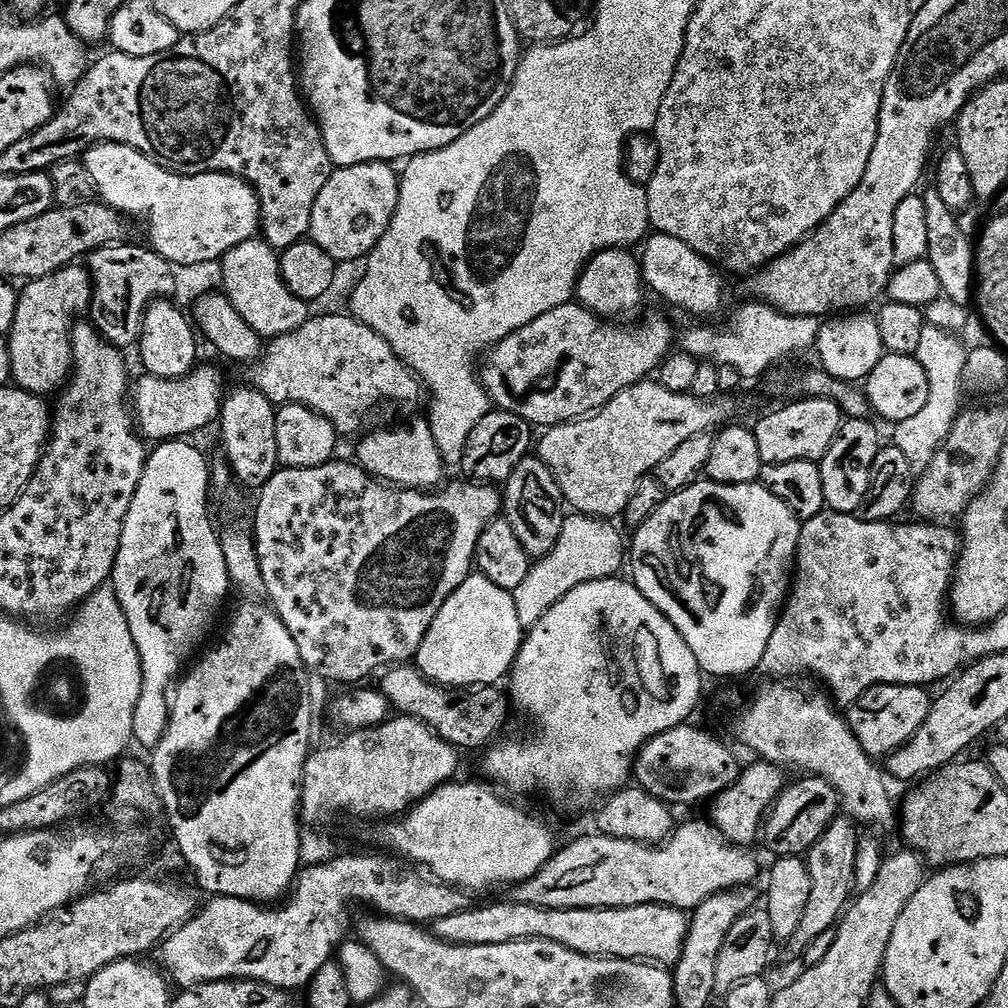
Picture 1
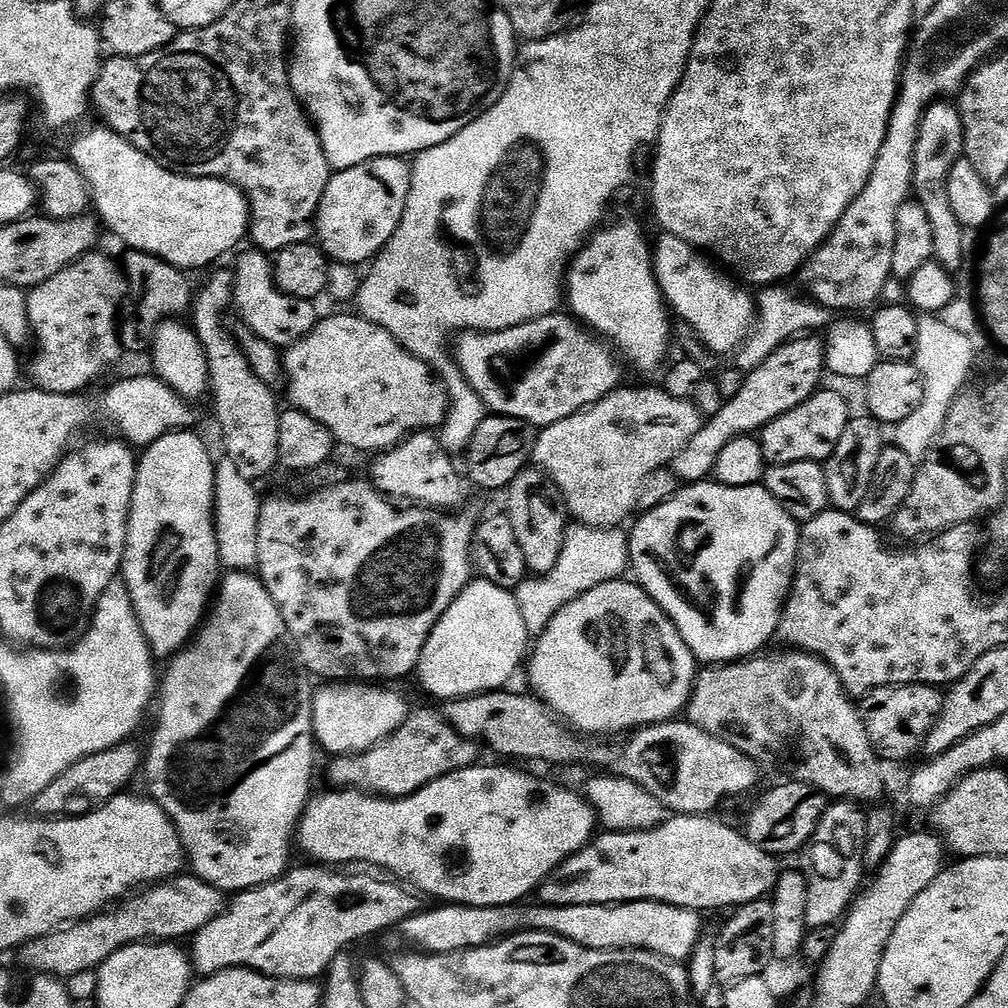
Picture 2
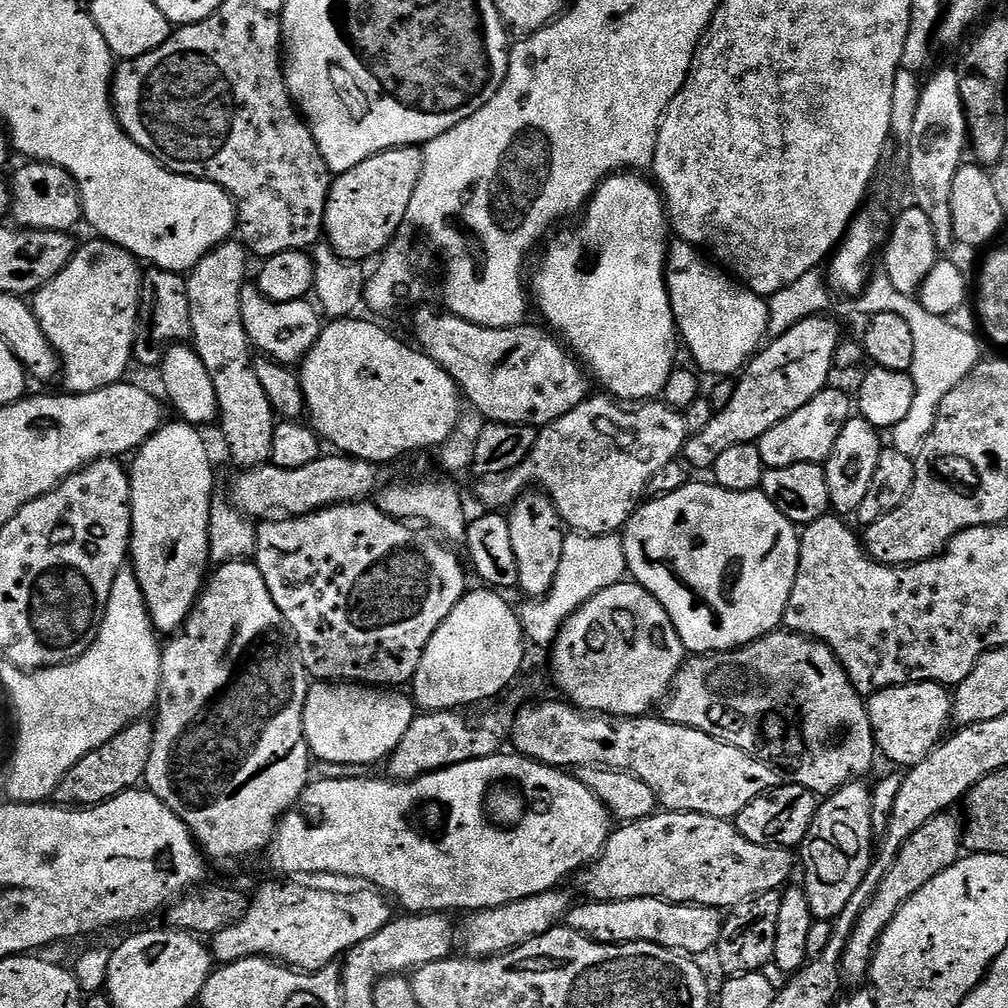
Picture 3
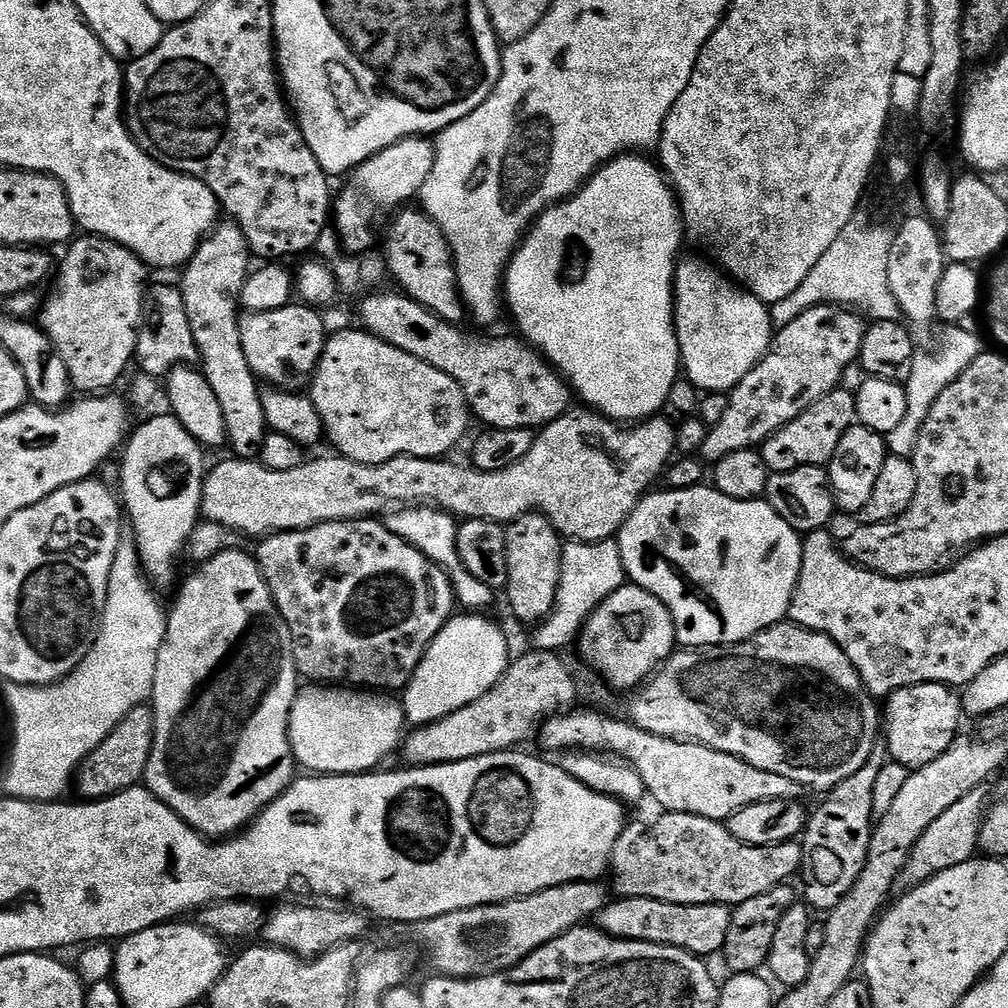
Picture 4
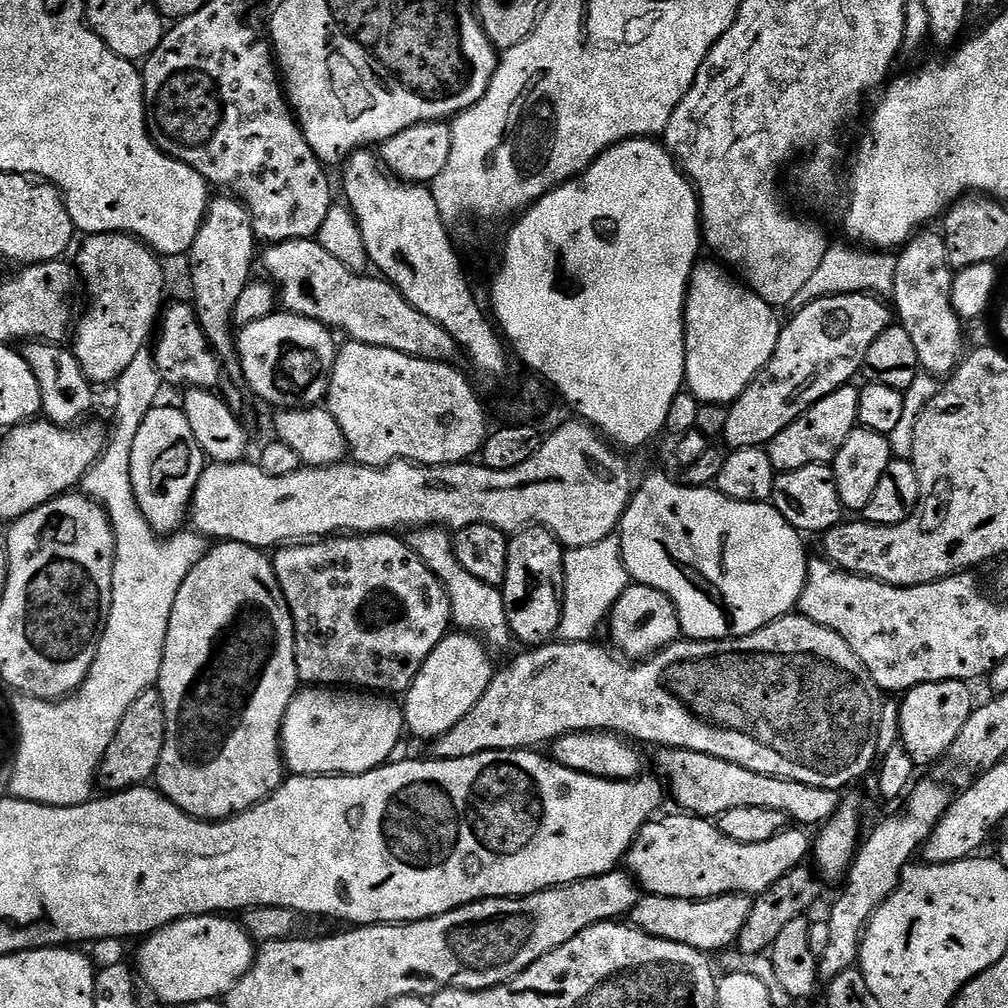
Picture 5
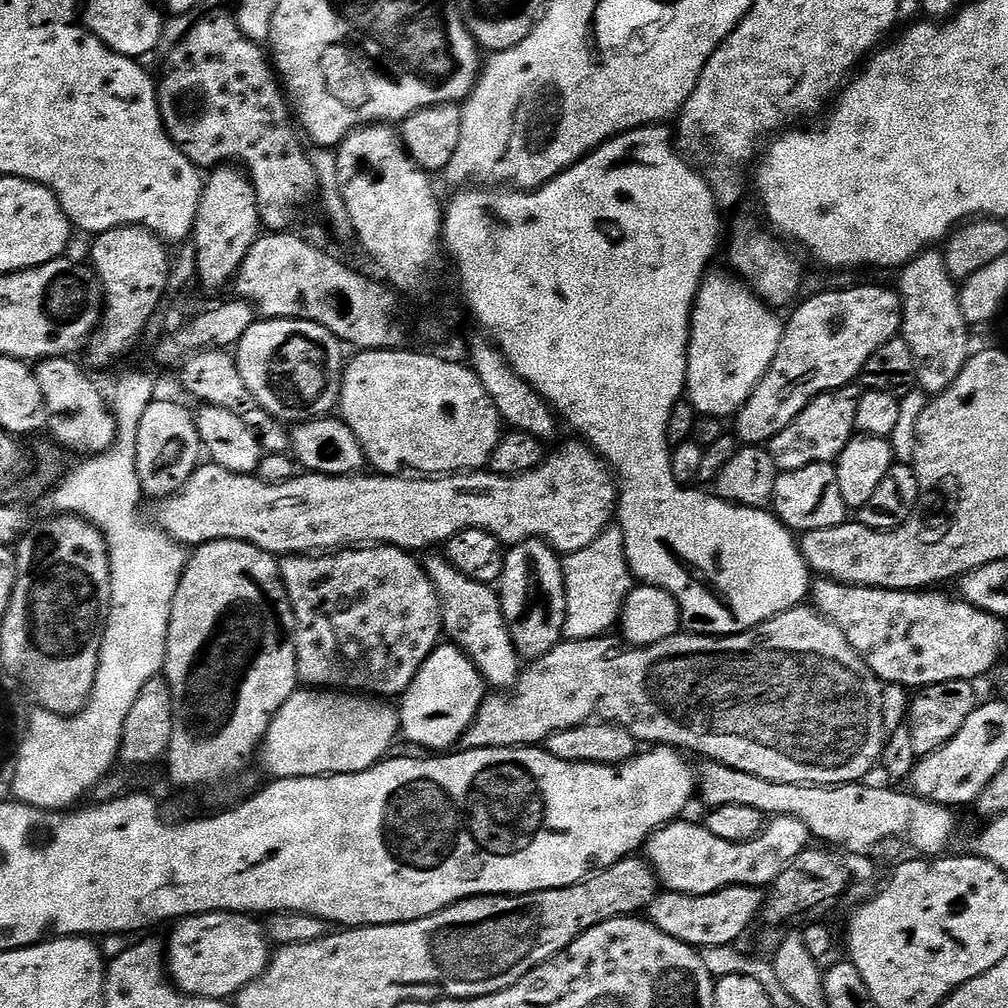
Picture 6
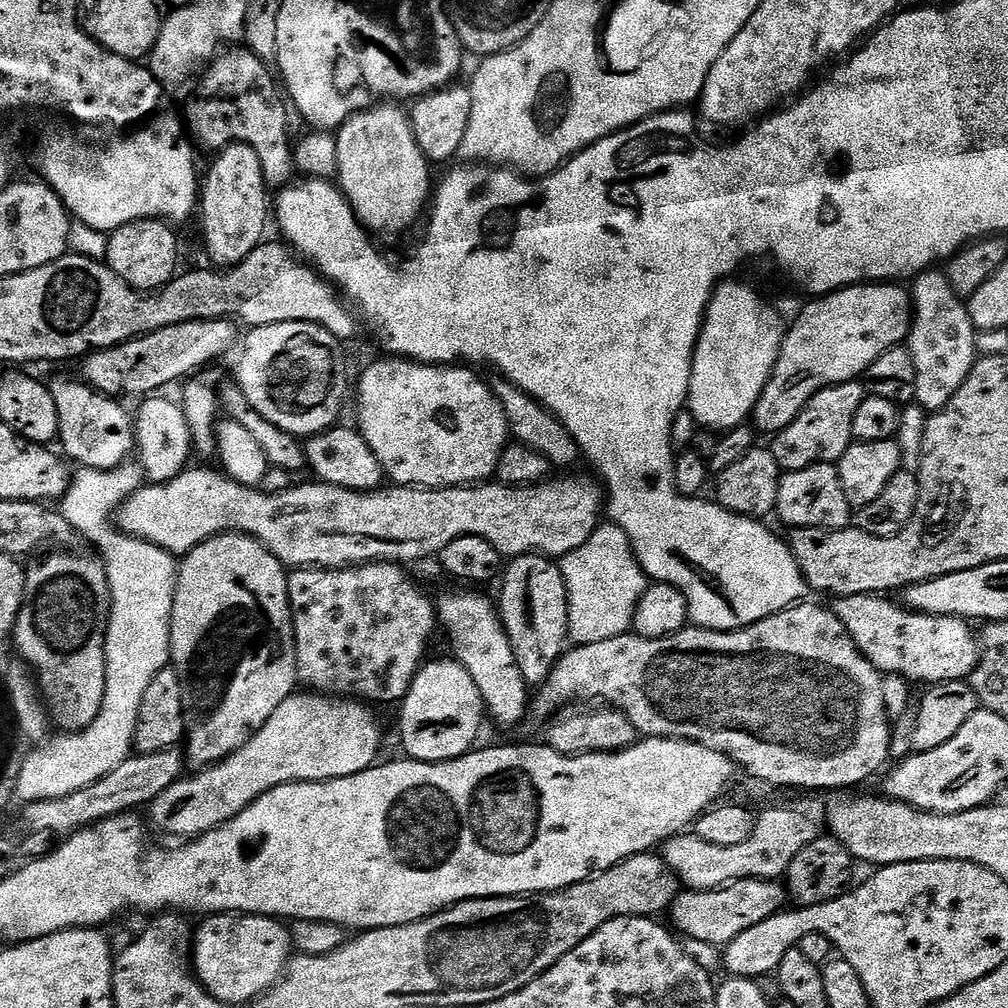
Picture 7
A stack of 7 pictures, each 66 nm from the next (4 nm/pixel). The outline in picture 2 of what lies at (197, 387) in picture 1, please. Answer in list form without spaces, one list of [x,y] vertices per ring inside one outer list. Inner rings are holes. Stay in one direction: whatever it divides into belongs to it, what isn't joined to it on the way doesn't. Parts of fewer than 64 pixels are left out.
[[[155,375],[148,376],[132,376],[129,380],[120,380],[104,397],[100,400],[100,416],[112,428],[120,431],[119,439],[123,443],[131,446],[136,450],[149,448],[154,442],[158,442],[158,438],[162,438],[171,432],[182,432],[185,430],[195,429],[196,412],[191,408],[189,401],[183,396],[179,396],[174,390],[170,390],[170,386],[166,386]]]

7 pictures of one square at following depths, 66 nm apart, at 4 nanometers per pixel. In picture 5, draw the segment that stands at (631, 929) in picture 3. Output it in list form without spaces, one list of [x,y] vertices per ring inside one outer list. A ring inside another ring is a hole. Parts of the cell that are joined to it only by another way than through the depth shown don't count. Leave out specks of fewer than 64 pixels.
[[[644,894],[632,907],[630,920],[635,927],[654,938],[678,942],[699,952],[713,954],[712,952],[720,952],[731,944],[733,947],[739,941],[742,926],[746,926],[746,918],[750,918],[752,902],[751,896],[715,896],[709,900],[683,900]]]

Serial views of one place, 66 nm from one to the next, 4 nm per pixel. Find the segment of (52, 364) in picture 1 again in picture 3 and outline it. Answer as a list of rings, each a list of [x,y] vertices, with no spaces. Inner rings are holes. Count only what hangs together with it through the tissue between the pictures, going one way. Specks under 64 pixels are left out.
[[[92,238],[89,244],[81,243],[76,249],[76,253],[70,258],[70,262],[59,272],[50,282],[46,282],[46,286],[42,286],[31,297],[30,303],[32,313],[38,318],[38,322],[49,343],[52,344],[53,351],[60,358],[60,366],[62,369],[62,380],[64,376],[64,384],[69,393],[86,394],[94,390],[102,390],[111,384],[119,384],[125,379],[124,376],[128,372],[128,364],[133,363],[132,359],[132,343],[136,337],[136,330],[140,318],[140,282],[142,279],[142,264],[136,257],[131,256],[125,248],[120,248],[116,244],[111,244],[108,240]]]

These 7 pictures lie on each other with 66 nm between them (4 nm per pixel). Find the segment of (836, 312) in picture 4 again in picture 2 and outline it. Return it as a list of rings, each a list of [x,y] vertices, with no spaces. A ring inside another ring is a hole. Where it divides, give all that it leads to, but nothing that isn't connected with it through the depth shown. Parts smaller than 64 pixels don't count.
[[[804,334],[795,340],[788,341],[762,366],[745,375],[742,390],[734,398],[723,401],[716,416],[705,419],[700,425],[698,434],[678,450],[671,462],[671,470],[678,477],[681,485],[698,484],[707,481],[715,473],[718,454],[734,438],[759,433],[774,418],[794,410],[802,402],[809,400],[821,387],[820,375],[825,375],[825,341],[816,334]]]

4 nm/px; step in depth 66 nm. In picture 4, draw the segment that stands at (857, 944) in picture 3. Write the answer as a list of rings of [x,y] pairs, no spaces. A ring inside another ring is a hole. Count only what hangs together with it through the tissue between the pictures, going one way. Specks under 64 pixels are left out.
[[[984,786],[970,790],[970,794],[962,798],[962,802],[954,802],[954,806],[949,806],[935,822],[930,822],[930,826],[922,830],[922,838],[918,838],[918,842],[914,842],[914,846],[908,851],[904,868],[896,880],[897,889],[916,888],[922,882],[942,874],[942,870],[950,870],[950,866],[962,866],[962,862],[977,855],[980,825],[990,807],[988,790]]]

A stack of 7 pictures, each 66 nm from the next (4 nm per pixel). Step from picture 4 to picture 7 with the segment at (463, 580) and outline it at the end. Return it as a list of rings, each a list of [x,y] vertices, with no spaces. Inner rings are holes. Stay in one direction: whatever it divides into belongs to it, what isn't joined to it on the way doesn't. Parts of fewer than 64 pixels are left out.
[[[457,588],[460,588],[457,592],[444,592],[435,601],[439,627],[442,632],[444,628],[453,644],[451,655],[474,678],[490,720],[496,724],[512,724],[529,709],[530,686],[522,678],[522,670],[518,670],[518,658],[514,658],[510,638],[500,620],[500,609],[493,597],[491,600],[480,593],[483,591]]]

